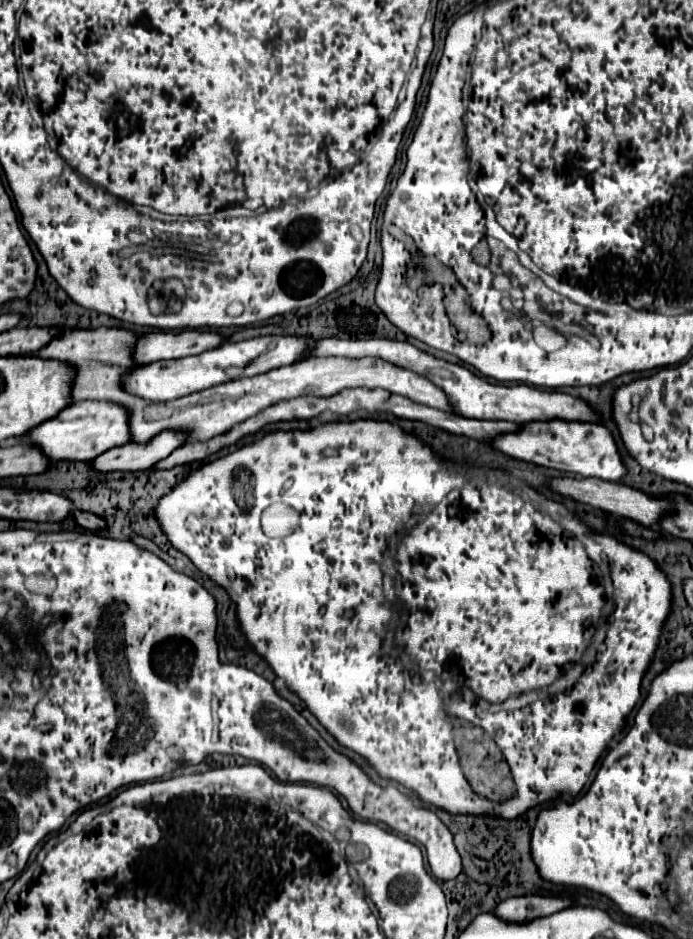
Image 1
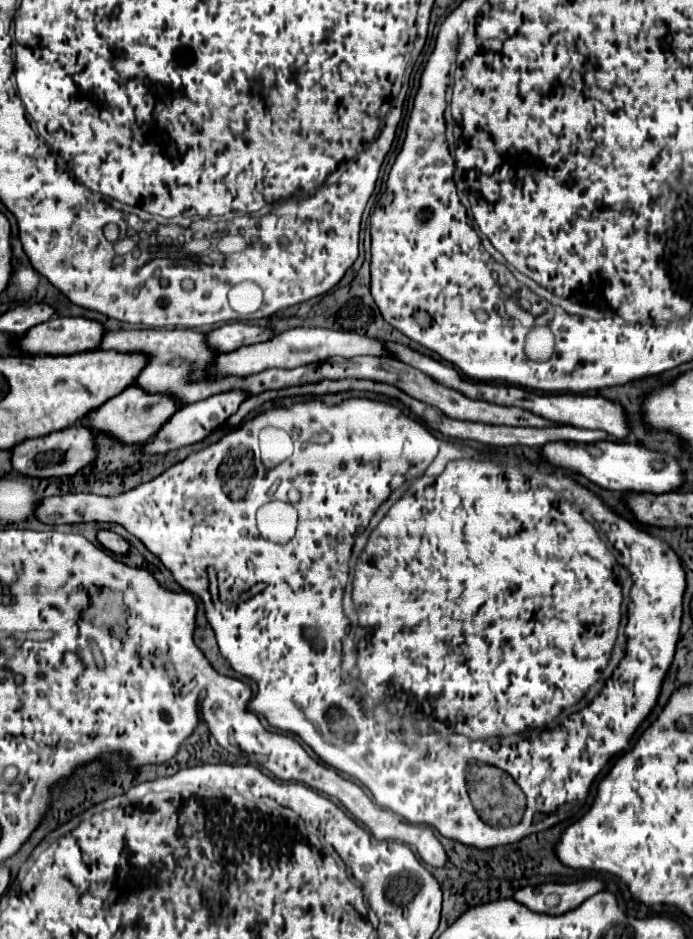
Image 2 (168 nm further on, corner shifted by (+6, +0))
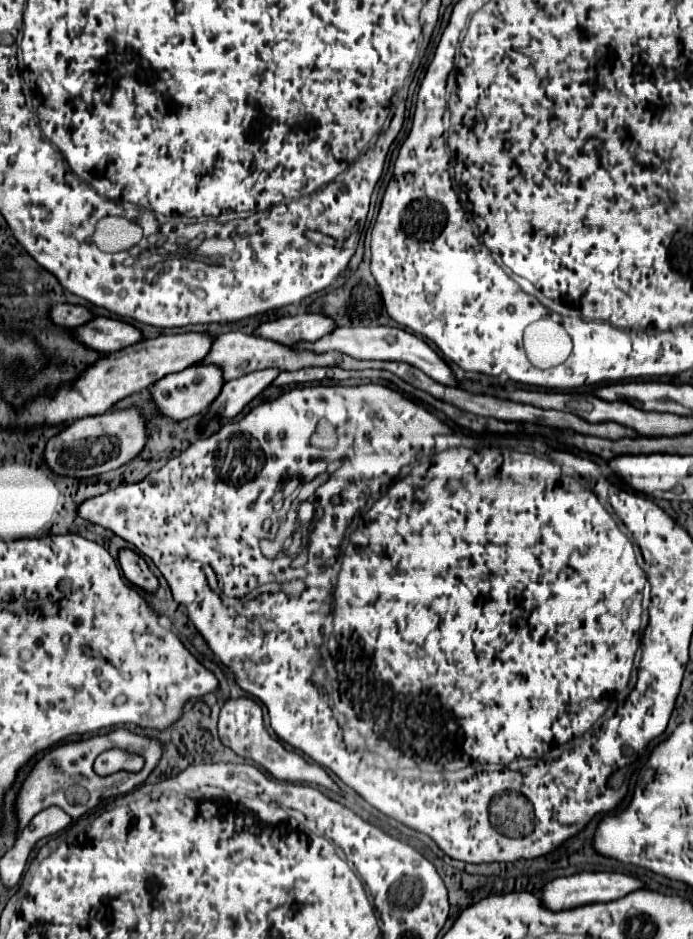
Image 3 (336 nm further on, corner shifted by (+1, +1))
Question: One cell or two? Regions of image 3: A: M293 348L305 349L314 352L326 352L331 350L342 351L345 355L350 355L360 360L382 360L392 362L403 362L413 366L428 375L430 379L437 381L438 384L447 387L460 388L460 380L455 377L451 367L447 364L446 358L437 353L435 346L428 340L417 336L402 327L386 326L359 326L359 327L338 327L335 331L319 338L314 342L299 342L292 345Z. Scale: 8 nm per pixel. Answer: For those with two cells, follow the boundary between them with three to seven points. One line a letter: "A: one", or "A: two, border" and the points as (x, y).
A: one

